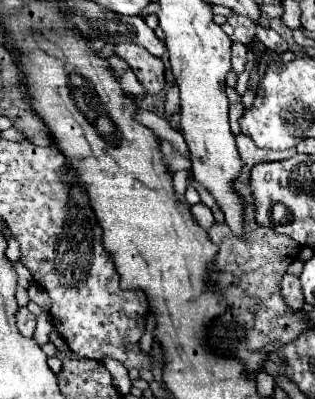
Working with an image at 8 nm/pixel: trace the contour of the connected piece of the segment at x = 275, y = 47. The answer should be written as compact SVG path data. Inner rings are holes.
M256 25L256 35L258 35L258 39L262 41L262 45L264 45L266 49L274 51L276 55L282 55L282 53L288 49L286 41L284 41L276 31L272 31L272 29L262 29L262 27Z

